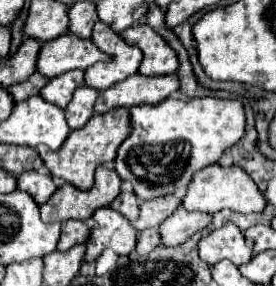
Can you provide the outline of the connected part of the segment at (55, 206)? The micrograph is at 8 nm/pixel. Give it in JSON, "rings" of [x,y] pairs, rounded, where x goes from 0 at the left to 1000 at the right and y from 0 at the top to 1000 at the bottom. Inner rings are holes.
{"rings":[[[359,584],[344,598],[344,640],[315,668],[286,668],[250,640],[221,647],[170,710],[141,724],[149,766],[163,780],[228,780],[250,766],[315,773],[344,731],[388,724],[402,696],[431,682],[438,626],[395,584]]]}

